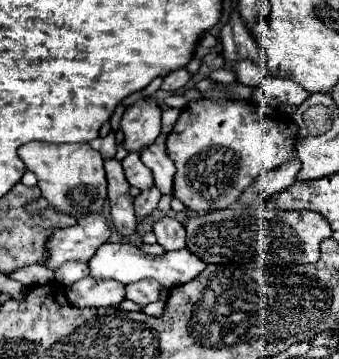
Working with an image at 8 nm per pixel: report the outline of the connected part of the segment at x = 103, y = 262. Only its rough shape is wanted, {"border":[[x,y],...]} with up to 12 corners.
{"border":[[104,243],[90,277],[124,285],[154,279],[166,289],[206,265],[188,249],[156,257],[128,243]]}

